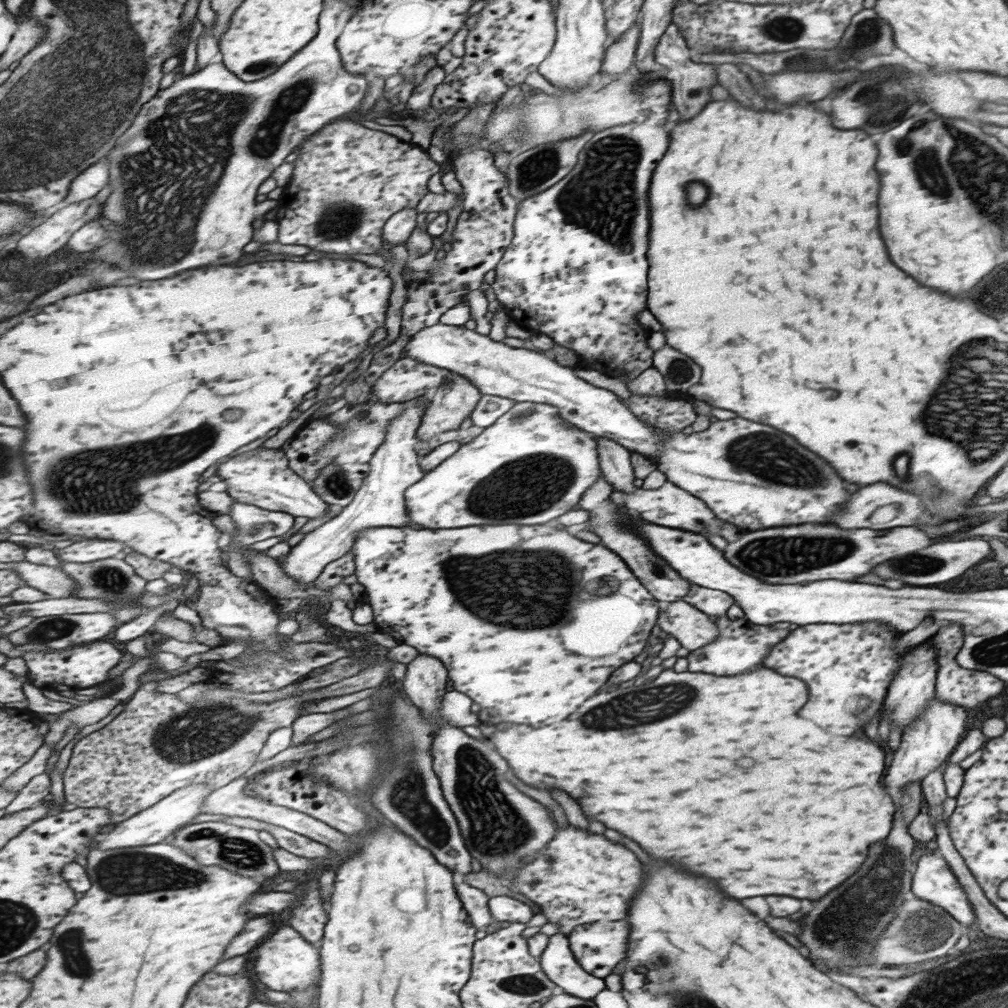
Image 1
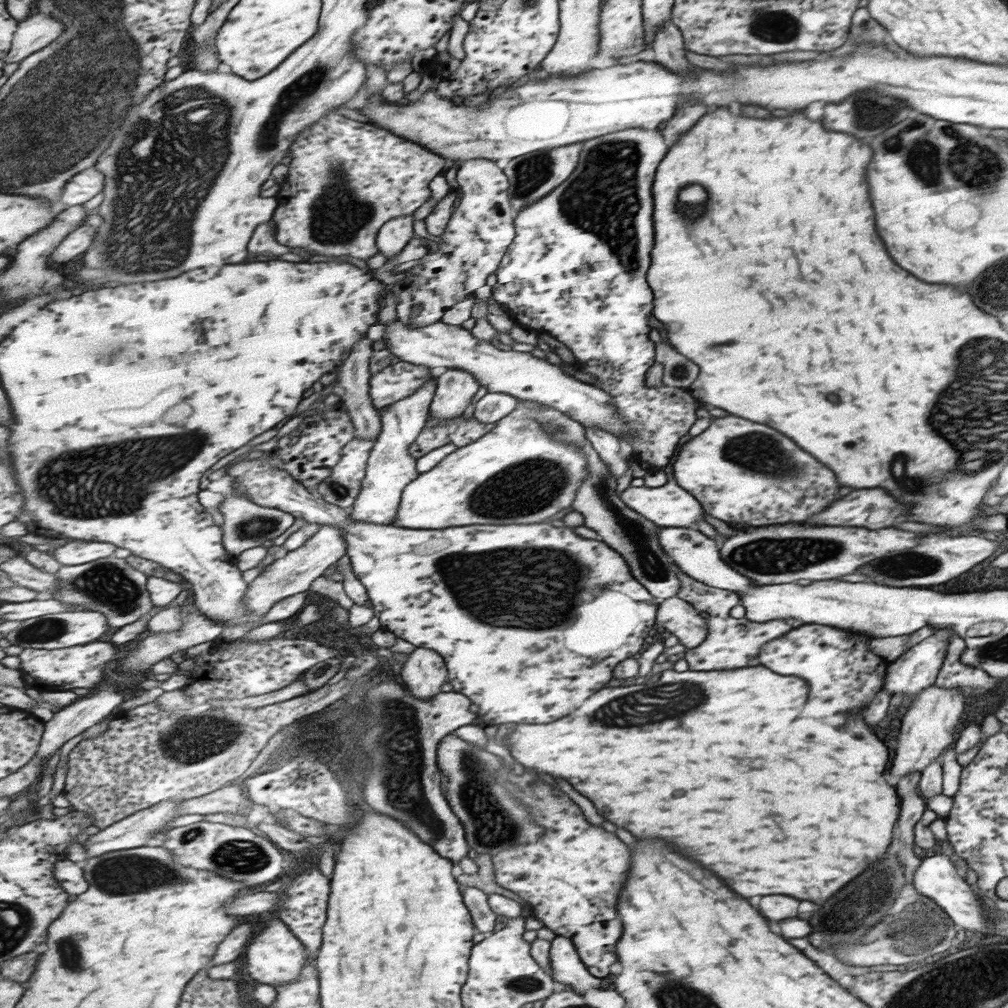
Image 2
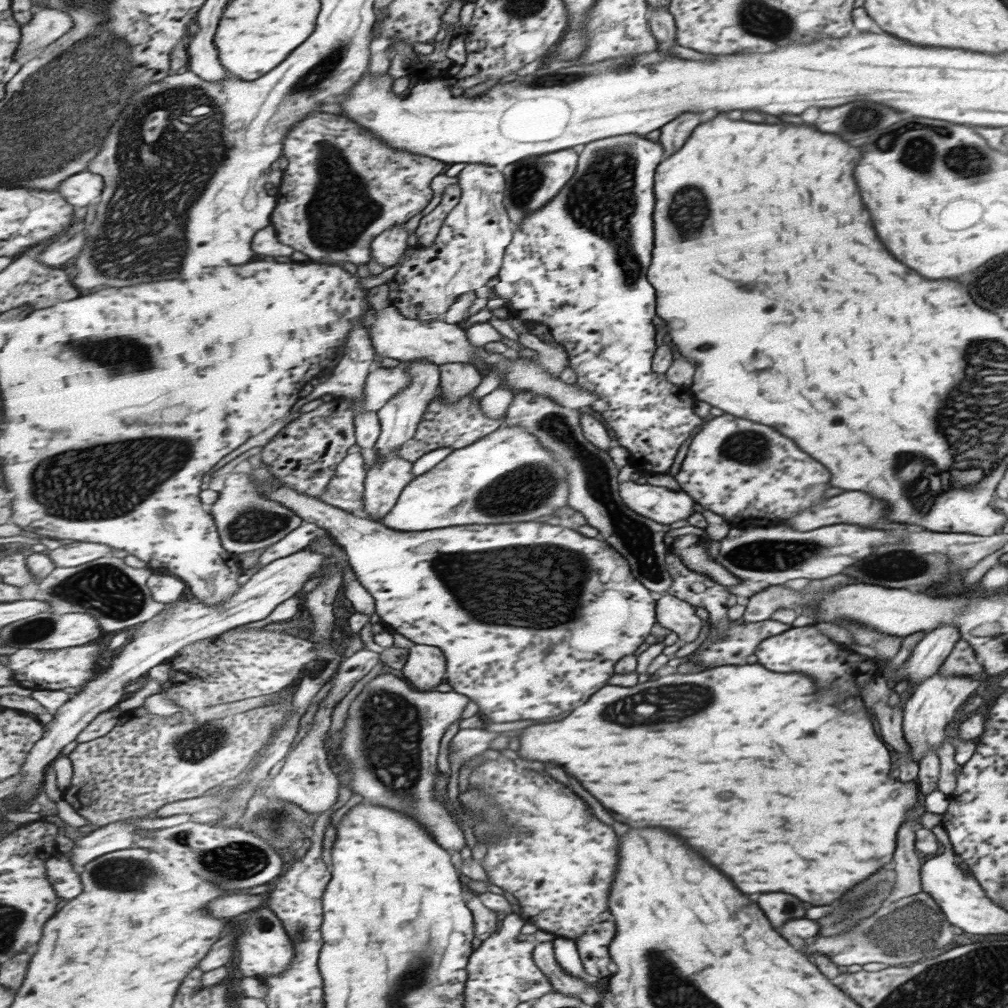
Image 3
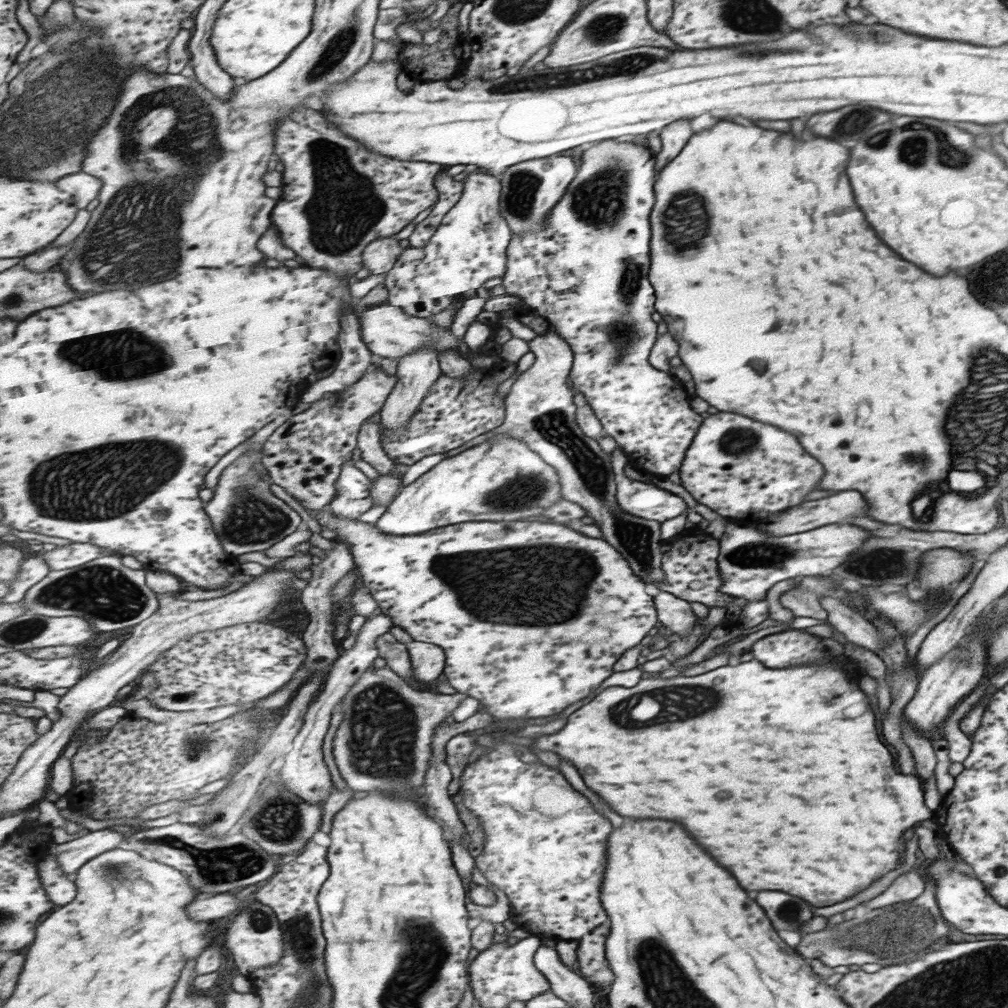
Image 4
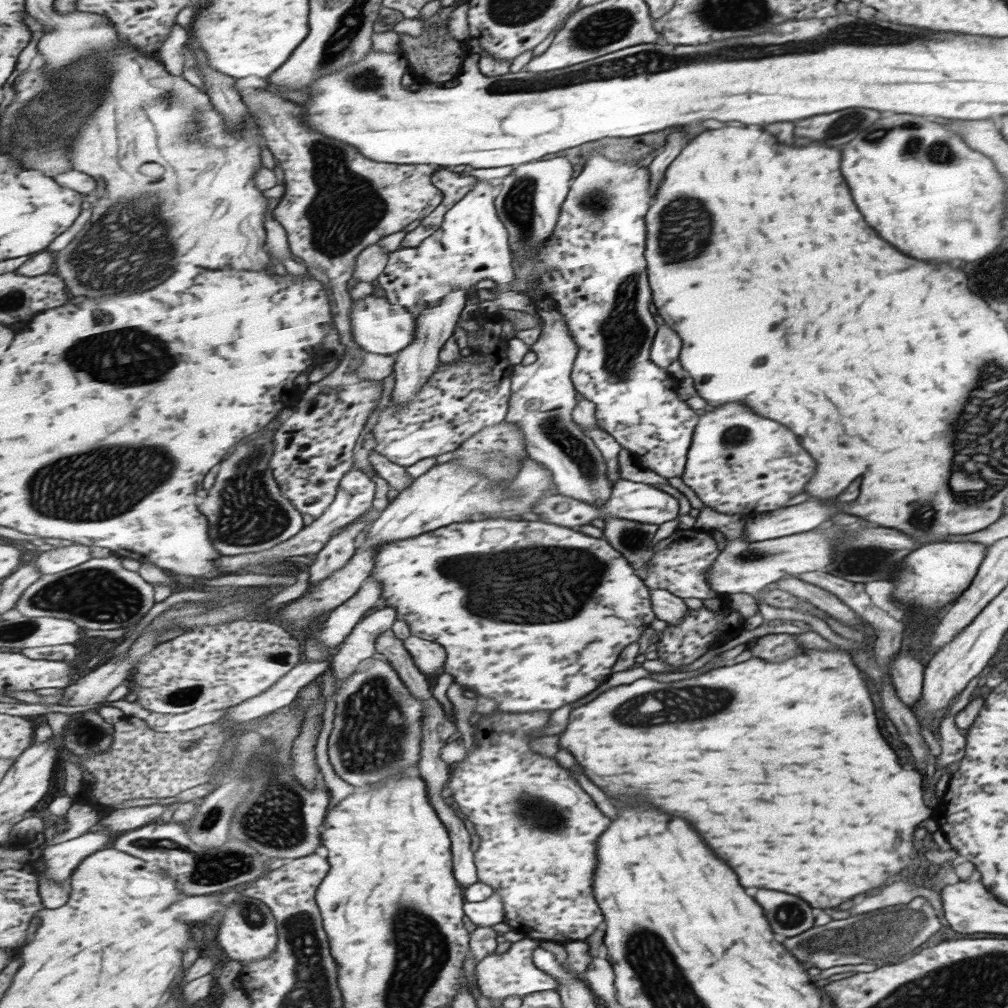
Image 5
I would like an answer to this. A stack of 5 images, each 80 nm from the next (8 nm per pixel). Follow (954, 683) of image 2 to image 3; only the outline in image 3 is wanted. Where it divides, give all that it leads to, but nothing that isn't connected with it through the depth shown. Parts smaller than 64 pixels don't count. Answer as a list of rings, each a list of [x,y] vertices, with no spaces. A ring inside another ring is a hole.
[[[961,638],[955,642],[943,664],[938,668],[938,674],[944,673],[970,674],[972,678],[978,678],[978,680],[985,678],[985,670],[982,668],[982,663],[979,663],[975,657],[973,647]]]

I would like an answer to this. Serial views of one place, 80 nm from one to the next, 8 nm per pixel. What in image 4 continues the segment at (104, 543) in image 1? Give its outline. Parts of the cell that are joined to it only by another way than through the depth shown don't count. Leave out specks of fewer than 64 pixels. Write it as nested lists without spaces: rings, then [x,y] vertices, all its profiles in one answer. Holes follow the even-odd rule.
[[[73,543],[45,552],[51,570],[67,570],[91,562],[107,553],[104,548],[87,543]]]

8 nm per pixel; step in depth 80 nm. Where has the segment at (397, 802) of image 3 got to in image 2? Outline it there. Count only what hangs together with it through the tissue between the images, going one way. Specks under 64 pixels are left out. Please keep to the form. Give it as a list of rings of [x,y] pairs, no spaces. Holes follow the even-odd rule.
[[[388,681],[385,683],[380,683],[376,687],[373,687],[368,691],[369,694],[364,696],[367,698],[367,716],[365,716],[365,724],[367,724],[367,732],[365,732],[365,736],[363,736],[363,740],[361,740],[361,744],[359,744],[359,748],[369,756],[369,764],[373,766],[371,770],[369,770],[369,778],[367,778],[367,782],[365,782],[365,800],[377,810],[377,812],[381,812],[381,814],[387,814],[387,816],[393,816],[397,820],[401,820],[404,822],[411,830],[415,830],[415,834],[419,834],[419,838],[422,838],[423,842],[430,844],[435,847],[435,850],[438,851],[439,854],[442,855],[443,858],[448,858],[453,862],[461,862],[467,854],[469,854],[469,843],[466,839],[466,829],[464,824],[460,821],[458,815],[454,813],[454,810],[451,808],[450,801],[443,796],[443,790],[441,790],[441,778],[443,778],[442,770],[438,765],[438,748],[439,743],[451,732],[456,731],[459,728],[467,725],[473,725],[476,719],[478,718],[478,713],[471,712],[471,703],[472,700],[466,695],[461,694],[459,691],[448,691],[448,692],[440,692],[438,696],[432,698],[432,700],[421,700],[414,696],[404,684],[395,683],[394,681]]]

